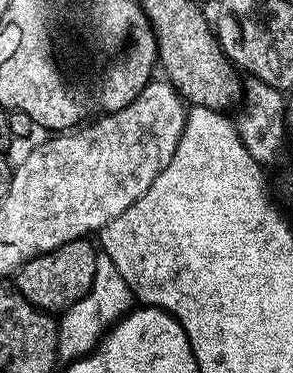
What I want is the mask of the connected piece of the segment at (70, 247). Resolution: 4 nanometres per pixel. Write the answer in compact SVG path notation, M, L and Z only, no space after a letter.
M89 238L73 239L34 259L27 259L16 272L16 286L24 298L47 313L61 313L88 293L96 273L99 252Z

